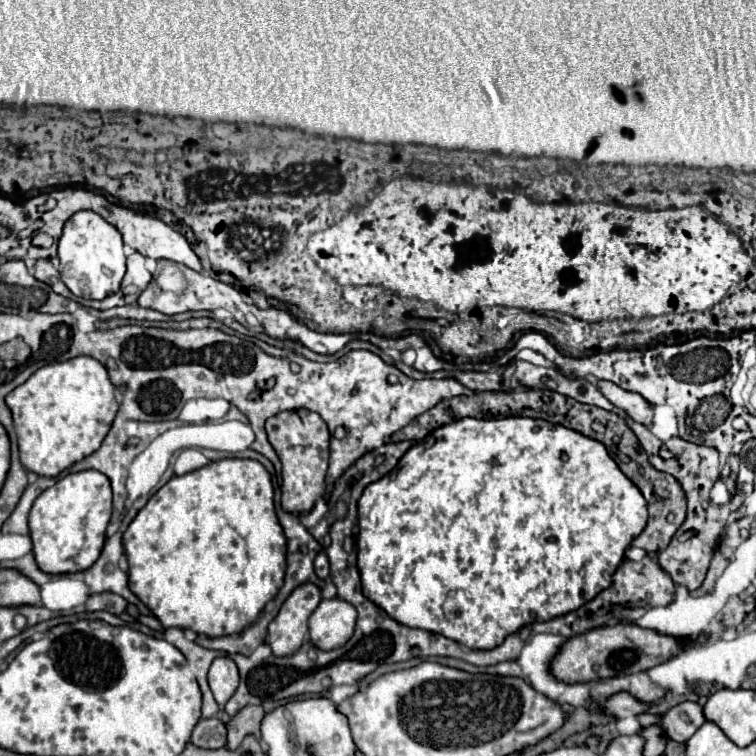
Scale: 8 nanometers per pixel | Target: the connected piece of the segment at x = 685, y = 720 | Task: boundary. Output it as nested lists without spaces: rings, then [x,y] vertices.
[[[696,702],[676,704],[658,716],[666,736],[678,744],[684,744],[686,740],[690,740],[690,736],[706,722],[702,714],[702,706]]]

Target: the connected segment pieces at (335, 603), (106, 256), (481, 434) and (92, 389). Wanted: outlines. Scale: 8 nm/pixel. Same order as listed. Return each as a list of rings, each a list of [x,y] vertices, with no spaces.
[[[340,598],[322,600],[310,616],[310,640],[320,650],[334,650],[354,634],[356,608]]]
[[[92,210],[76,212],[66,222],[62,238],[58,242],[58,258],[62,282],[70,288],[74,296],[80,298],[104,300],[106,296],[112,296],[114,292],[118,292],[122,276],[126,274],[126,254],[122,234]]]
[[[510,416],[500,420],[462,418],[436,428],[402,456],[394,472],[366,486],[362,498],[358,500],[358,518],[358,570],[364,596],[378,604],[398,624],[442,634],[466,648],[490,650],[500,646],[506,636],[518,632],[526,624],[546,622],[574,612],[582,604],[590,602],[598,592],[606,590],[612,584],[616,568],[624,560],[624,550],[638,532],[644,530],[648,522],[648,508],[644,496],[638,488],[634,488],[634,484],[630,484],[630,480],[626,480],[602,444],[546,420]]]
[[[78,356],[66,362],[42,366],[22,386],[14,388],[6,396],[6,404],[12,412],[22,466],[28,472],[36,472],[38,476],[46,478],[56,478],[58,474],[74,466],[78,460],[90,456],[90,452],[96,452],[102,446],[102,440],[106,438],[106,432],[110,430],[110,424],[118,412],[116,388],[108,378],[108,370],[90,356]]]

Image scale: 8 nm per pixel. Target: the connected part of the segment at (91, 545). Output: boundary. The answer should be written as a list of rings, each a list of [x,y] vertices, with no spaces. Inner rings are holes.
[[[96,470],[68,474],[52,488],[44,490],[28,516],[30,538],[38,568],[46,574],[82,572],[98,560],[106,540],[106,526],[112,516],[110,480]]]

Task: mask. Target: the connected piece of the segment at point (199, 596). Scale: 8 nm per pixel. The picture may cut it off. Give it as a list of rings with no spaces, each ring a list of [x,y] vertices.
[[[224,458],[218,462],[210,462],[208,466],[188,472],[184,476],[172,476],[150,500],[148,504],[136,514],[132,524],[122,536],[124,552],[130,564],[128,570],[128,584],[130,590],[152,610],[152,614],[162,622],[164,628],[188,628],[196,634],[206,636],[228,636],[234,632],[242,632],[242,628],[250,626],[262,612],[262,608],[278,594],[278,590],[284,584],[284,572],[286,572],[286,536],[282,532],[282,526],[278,524],[276,512],[274,512],[274,492],[272,492],[272,480],[268,470],[256,462],[256,460],[240,460],[240,458]]]

